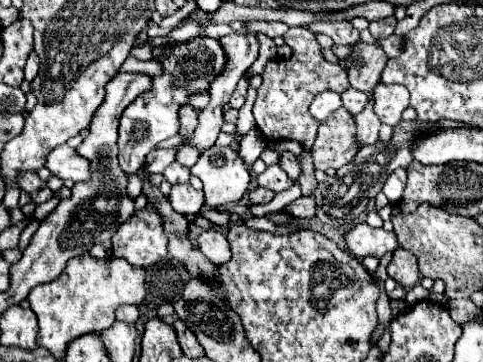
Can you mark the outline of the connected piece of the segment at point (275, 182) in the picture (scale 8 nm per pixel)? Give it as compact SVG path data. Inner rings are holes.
M270 165L270 167L266 167L266 171L256 177L256 181L258 181L260 187L268 187L268 189L272 189L272 191L276 191L276 193L288 189L288 187L294 183L292 179L288 179L286 171L284 171L280 165Z

